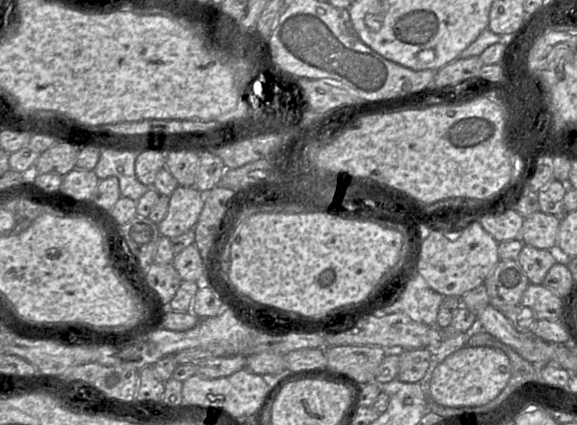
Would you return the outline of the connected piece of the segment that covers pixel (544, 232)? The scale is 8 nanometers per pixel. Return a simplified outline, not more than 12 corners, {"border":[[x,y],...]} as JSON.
{"border":[[539,211],[524,219],[524,245],[556,246],[561,217]]}

